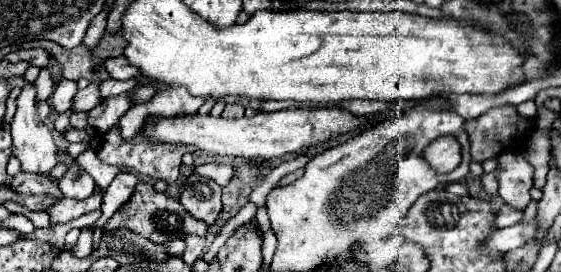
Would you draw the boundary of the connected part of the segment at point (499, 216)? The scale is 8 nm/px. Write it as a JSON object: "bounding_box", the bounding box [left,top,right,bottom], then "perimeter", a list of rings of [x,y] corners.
{"bounding_box":[493,206,523,228],"perimeter":[[[501,206],[501,210],[495,214],[493,226],[495,228],[507,228],[507,226],[513,226],[513,224],[521,222],[521,218],[523,218],[521,212],[517,212],[517,210],[509,208],[509,206]]]}

